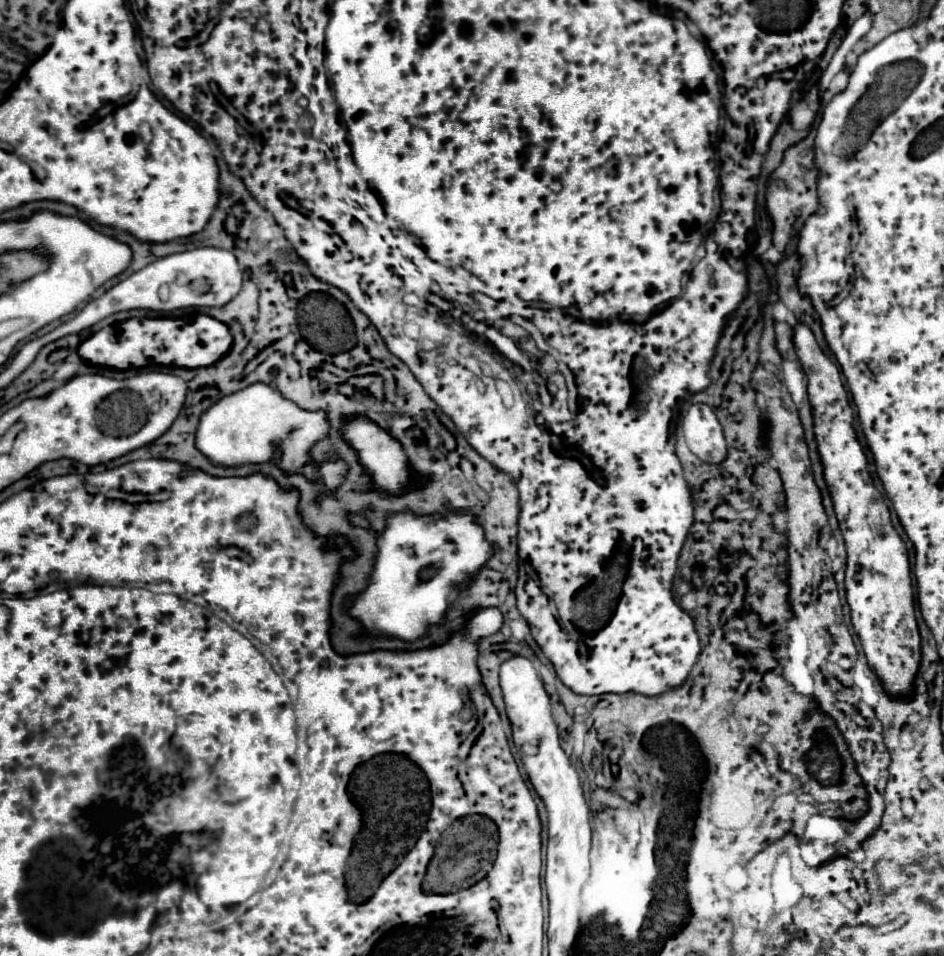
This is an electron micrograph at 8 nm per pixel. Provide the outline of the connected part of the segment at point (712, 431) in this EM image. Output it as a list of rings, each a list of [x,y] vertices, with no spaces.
[[[692,404],[684,416],[684,434],[688,448],[708,464],[726,460],[728,446],[714,410],[706,404]]]

